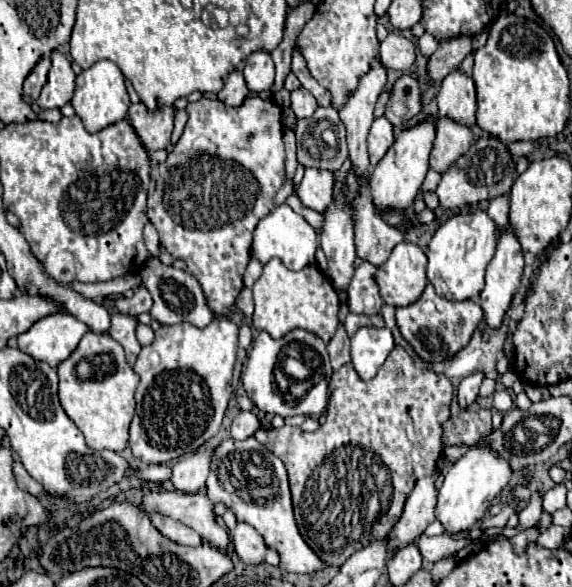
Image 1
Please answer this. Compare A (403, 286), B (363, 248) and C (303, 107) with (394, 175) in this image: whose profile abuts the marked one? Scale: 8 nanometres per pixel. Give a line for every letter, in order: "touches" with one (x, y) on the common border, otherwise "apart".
A: apart
B: touches (372, 201)
C: apart

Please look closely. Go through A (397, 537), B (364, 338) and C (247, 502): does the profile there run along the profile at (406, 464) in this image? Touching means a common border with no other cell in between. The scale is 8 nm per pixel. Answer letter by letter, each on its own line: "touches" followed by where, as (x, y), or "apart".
A: touches (406, 498)
B: touches (377, 371)
C: touches (291, 499)

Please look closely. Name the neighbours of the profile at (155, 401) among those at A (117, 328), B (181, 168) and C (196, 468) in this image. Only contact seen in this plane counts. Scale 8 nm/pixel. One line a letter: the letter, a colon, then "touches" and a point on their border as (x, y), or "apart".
A: touches (137, 355)
B: touches (224, 315)
C: touches (184, 456)

